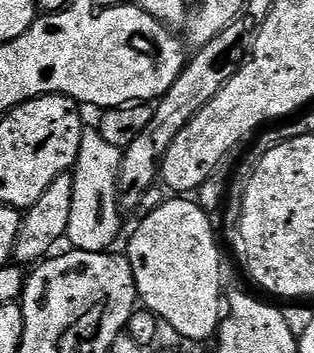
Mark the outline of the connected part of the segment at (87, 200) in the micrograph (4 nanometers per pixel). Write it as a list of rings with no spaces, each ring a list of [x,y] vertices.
[[[84,127],[81,147],[73,169],[74,188],[71,216],[66,239],[76,251],[106,252],[121,230],[121,211],[117,202],[118,174],[123,158],[122,149],[106,142],[96,127]]]

